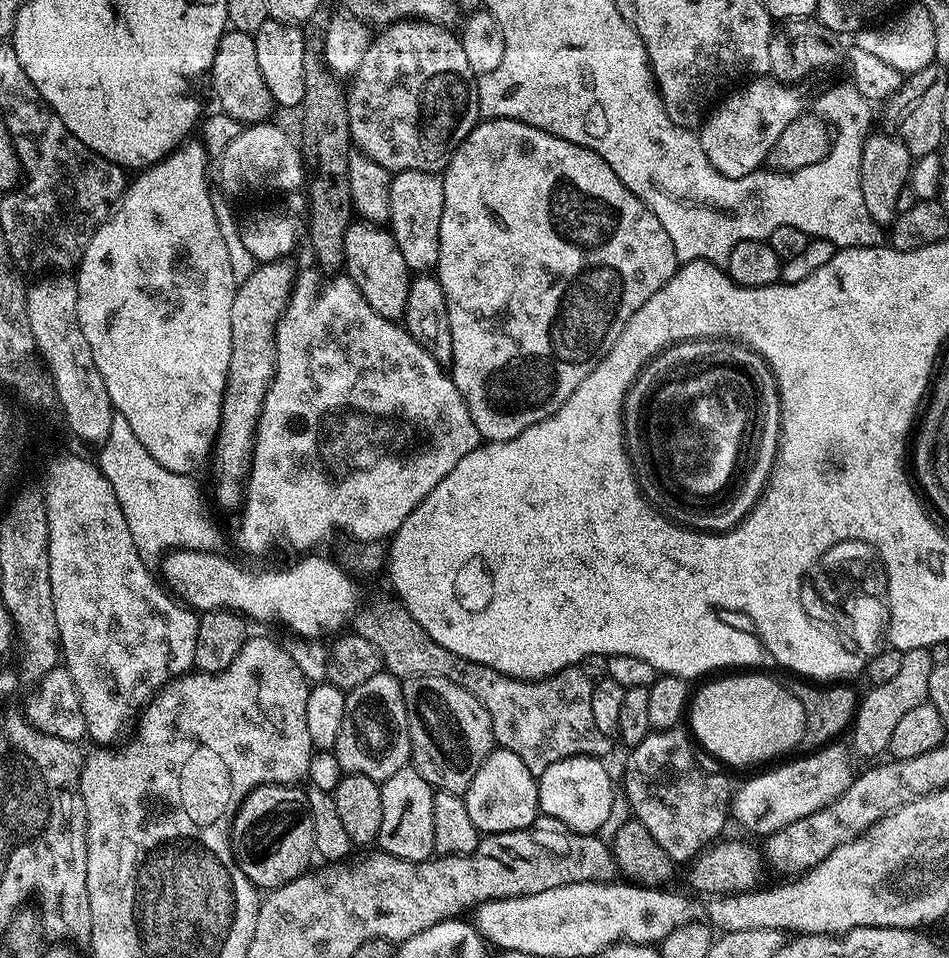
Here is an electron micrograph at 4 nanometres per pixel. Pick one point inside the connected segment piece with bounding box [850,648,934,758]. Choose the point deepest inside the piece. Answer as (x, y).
(877, 712)

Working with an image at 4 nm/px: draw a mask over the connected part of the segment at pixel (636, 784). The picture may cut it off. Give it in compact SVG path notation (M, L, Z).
M683 727L662 728L648 733L638 746L627 753L628 765L624 768L624 792L628 795L631 815L654 834L654 842L670 854L673 862L691 862L709 847L721 835L724 823L730 820L730 805L734 795L734 784L716 772L707 772L700 768L696 756L692 753L694 740Z

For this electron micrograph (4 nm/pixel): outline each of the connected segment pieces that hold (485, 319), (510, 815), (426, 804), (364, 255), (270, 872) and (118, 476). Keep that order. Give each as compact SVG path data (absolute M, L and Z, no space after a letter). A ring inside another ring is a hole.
M481 119L476 128L470 130L468 137L461 140L460 145L452 151L452 155L446 161L446 167L443 169L442 175L444 178L444 205L442 206L438 262L434 269L434 275L440 281L442 291L445 294L446 311L450 320L450 334L453 335L453 356L450 363L450 375L454 383L456 383L457 390L462 394L462 398L470 410L470 416L474 418L474 424L478 426L481 437L488 442L509 440L518 434L522 434L522 430L526 430L530 426L542 422L548 416L554 415L566 402L566 398L570 398L570 394L574 394L574 390L578 390L578 386L582 386L582 380L594 370L594 366L598 366L598 362L602 362L602 358L606 358L606 354L610 350L614 350L614 342L618 342L618 338L622 338L622 330L626 330L626 324L630 322L630 318L634 318L634 314L638 314L638 310L642 310L644 303L654 294L658 294L658 290L662 290L662 286L666 286L666 282L675 274L678 261L674 250L674 242L670 242L670 234L666 234L666 230L662 230L662 222L658 222L658 218L654 218L651 210L620 181L618 174L614 174L614 170L610 170L610 166L604 159L598 154L594 154L594 150L583 148L574 142L558 138L546 130L538 130L533 124L523 124L520 120Z
M501 747L493 750L486 762L482 762L478 774L474 774L474 782L470 782L462 795L466 810L470 810L470 819L481 834L525 831L536 823L540 812L537 777L526 770L518 754L510 754L510 750Z
M409 766L398 770L380 784L382 794L382 830L378 848L394 858L420 864L435 853L434 846L434 789L431 784Z
M354 222L346 230L344 239L346 274L362 290L366 302L382 318L399 321L406 310L410 270L394 242L391 231L376 222Z
M259 784L232 818L230 843L236 864L257 889L289 884L307 869L308 859L314 856L314 822L307 791L290 784Z
M114 416L109 437L99 445L98 452L99 470L106 482L110 482L114 498L118 498L118 506L122 506L126 526L130 526L130 538L134 538L134 546L145 562L152 562L155 556L160 558L182 548L214 552L221 547L220 532L204 517L200 492L192 481L193 477L166 470L166 466L158 466L146 446L138 442L134 429L124 416Z

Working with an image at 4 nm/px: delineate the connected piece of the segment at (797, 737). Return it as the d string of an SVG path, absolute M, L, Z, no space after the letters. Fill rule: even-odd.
M724 674L721 680L712 680L705 688L695 689L694 695L690 700L690 720L692 716L691 735L694 737L695 743L700 744L712 756L717 756L724 764L733 764L736 768L744 768L747 764L760 764L763 760L772 760L775 756L780 756L783 752L788 752L791 748L800 748L804 739L804 711L802 710L802 702L798 702L798 698L794 698L794 694L790 694L790 690L783 683L779 684L776 680L771 680L768 676L732 676L736 674Z

